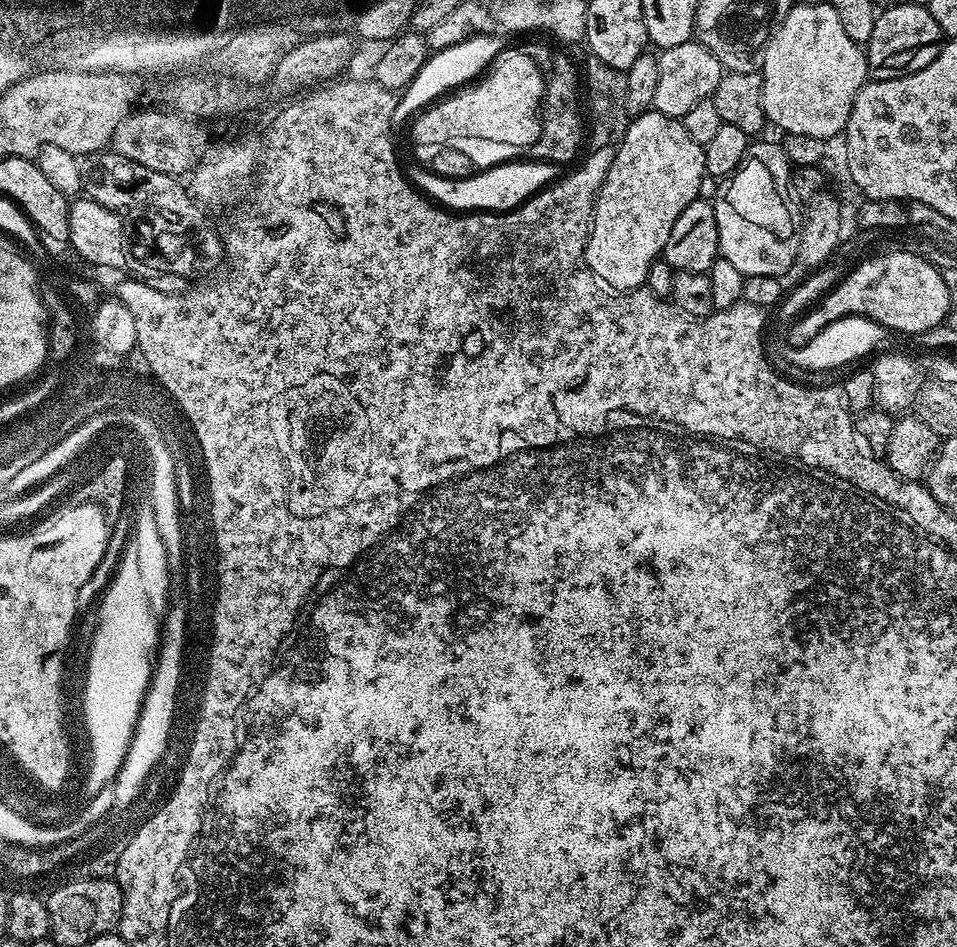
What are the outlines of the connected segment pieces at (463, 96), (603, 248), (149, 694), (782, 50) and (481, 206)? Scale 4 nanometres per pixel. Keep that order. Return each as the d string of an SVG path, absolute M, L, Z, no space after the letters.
M505 47L483 78L423 109L415 117L412 136L428 150L432 150L432 140L448 140L448 136L468 136L472 132L488 136L488 140L508 140L508 144L525 144L531 149L540 136L538 113L544 99L544 78L542 68L540 72L522 49Z
M655 110L635 117L615 149L614 162L610 162L610 170L596 191L596 205L584 247L584 263L601 285L623 294L647 285L650 266L661 259L666 238L670 238L674 222L678 222L678 214L682 214L682 210L701 195L700 183L706 180L706 173L704 145L694 142L694 138L686 134L680 120Z
M180 608L167 609L160 624L158 636L159 648L154 658L152 679L149 681L149 689L145 692L142 709L136 721L134 734L130 741L125 760L112 784L115 790L113 808L118 808L128 804L128 800L138 792L140 782L144 780L146 772L158 758L158 754L164 748L164 738L168 732L170 716L172 716L172 704L174 704L174 690L176 690L176 680L178 680L178 660L180 660L180 644L182 644L182 612Z
M796 2L764 45L762 75L765 121L769 125L777 124L781 133L789 136L809 136L828 142L831 136L839 137L848 125L854 98L869 79L868 58L865 49L847 37L846 30L842 30L842 22L838 14L834 14L831 3L806 6L803 2Z
M515 160L494 167L479 169L472 176L448 178L440 176L422 166L405 169L408 180L433 203L449 211L512 211L520 207L531 196L559 179L561 167L557 164L533 160Z

